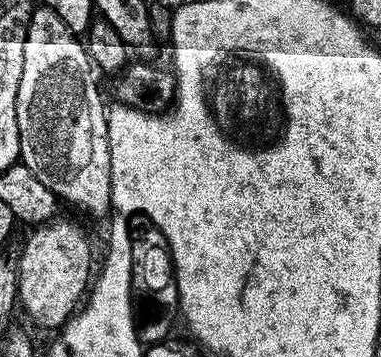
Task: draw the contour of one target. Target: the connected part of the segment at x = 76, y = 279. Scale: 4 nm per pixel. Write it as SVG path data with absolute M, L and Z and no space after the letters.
M60 221L37 225L33 229L36 231L25 240L20 250L18 280L19 305L22 310L32 317L34 325L45 326L53 331L63 327L73 311L81 305L89 289L88 277L92 274L92 246L83 228L76 222Z

